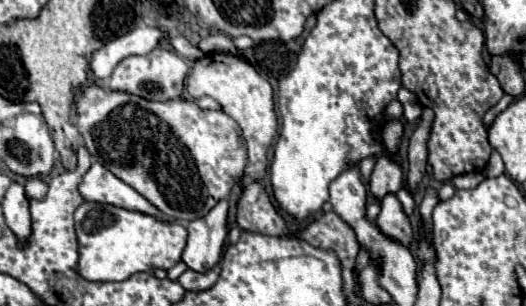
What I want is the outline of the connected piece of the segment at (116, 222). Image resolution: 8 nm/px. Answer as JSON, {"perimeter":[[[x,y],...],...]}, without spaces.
{"perimeter":[[[85,201],[75,211],[79,241],[79,273],[89,281],[125,281],[133,273],[171,269],[187,245],[187,229],[177,221],[163,221],[139,211]]]}

